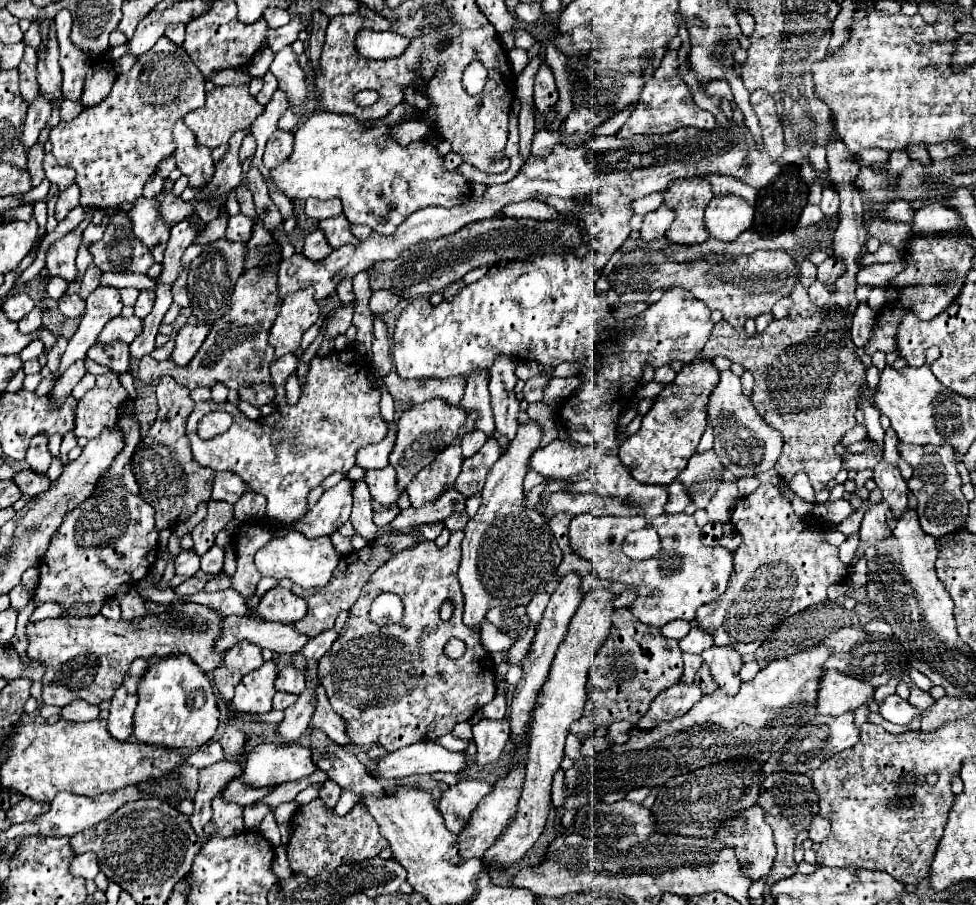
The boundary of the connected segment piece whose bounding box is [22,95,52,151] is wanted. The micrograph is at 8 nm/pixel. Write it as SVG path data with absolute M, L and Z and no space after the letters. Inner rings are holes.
M38 95L38 99L34 99L34 103L28 107L28 117L24 123L24 133L22 133L24 137L22 143L26 151L30 151L30 147L38 143L38 135L46 127L50 113L52 113L52 107L50 103L46 103L46 99L42 99L42 95Z

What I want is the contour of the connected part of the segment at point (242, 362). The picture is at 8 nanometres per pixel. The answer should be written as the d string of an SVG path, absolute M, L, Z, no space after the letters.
M272 249L268 263L248 269L238 279L230 309L224 313L222 319L214 323L210 335L206 337L206 341L202 343L202 347L188 365L180 367L172 359L156 361L150 355L146 355L140 359L138 379L144 385L152 385L158 383L164 375L170 375L190 391L196 387L214 387L216 383L222 383L228 389L236 389L236 391L252 383L272 383L270 363L274 361L274 347L270 347L268 343L268 333L282 305L282 297L278 293L280 261L282 261L280 251Z

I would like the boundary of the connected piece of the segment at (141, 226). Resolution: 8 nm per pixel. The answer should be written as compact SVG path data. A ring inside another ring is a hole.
M140 197L136 201L136 207L128 215L132 219L134 235L138 235L138 239L142 239L142 243L150 247L154 261L162 263L164 249L170 239L170 227L158 213L158 201Z

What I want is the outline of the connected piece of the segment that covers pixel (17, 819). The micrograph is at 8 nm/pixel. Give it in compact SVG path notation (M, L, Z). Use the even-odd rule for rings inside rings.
M24 797L18 805L14 805L14 807L6 813L6 817L8 817L10 823L22 823L22 821L34 821L36 817L44 815L46 811L48 811L48 805Z

